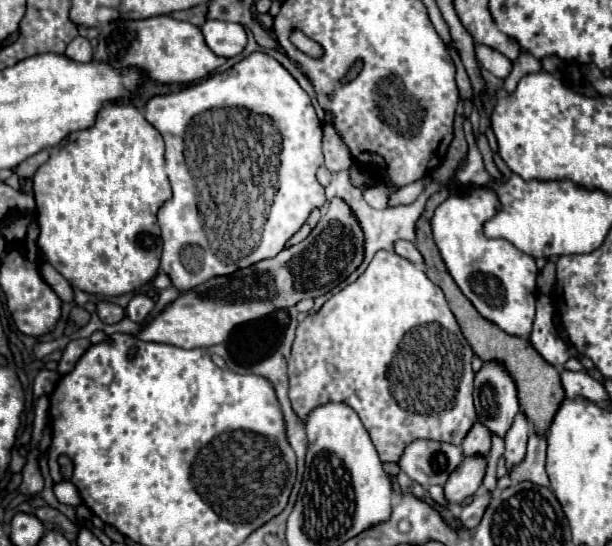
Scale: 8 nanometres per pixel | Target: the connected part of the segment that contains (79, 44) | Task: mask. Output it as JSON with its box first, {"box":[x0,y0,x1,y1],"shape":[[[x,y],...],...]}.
{"box":[65,36,93,62],"shape":[[[77,36],[75,40],[69,42],[69,46],[65,50],[65,56],[71,58],[71,60],[75,60],[75,62],[91,62],[93,48],[91,48],[91,44],[89,44],[87,38]]]}

